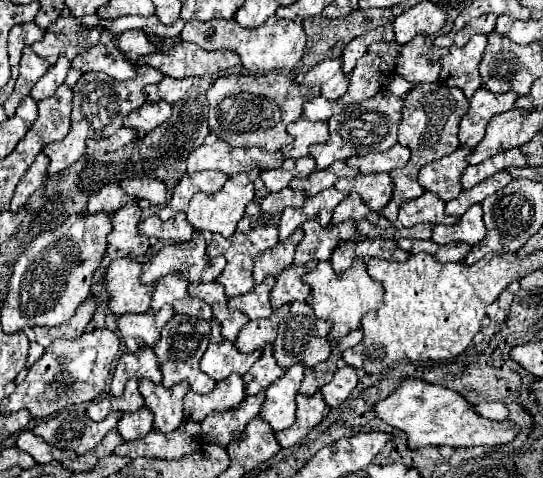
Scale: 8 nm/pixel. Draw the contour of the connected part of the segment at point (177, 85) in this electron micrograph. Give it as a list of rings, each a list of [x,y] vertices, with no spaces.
[[[164,77],[158,85],[146,85],[144,95],[146,95],[146,101],[164,99],[168,103],[176,103],[190,89],[190,85],[192,85],[192,77],[188,77],[188,79]]]

